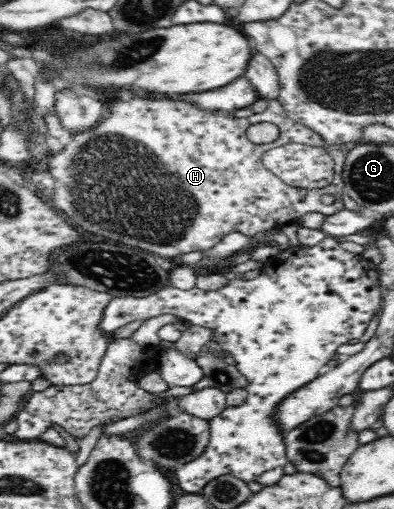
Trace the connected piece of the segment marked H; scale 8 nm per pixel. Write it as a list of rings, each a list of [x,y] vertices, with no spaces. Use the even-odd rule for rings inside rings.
[[[132,95],[130,99],[126,99],[126,97],[111,99],[106,96],[104,97],[104,103],[106,107],[108,107],[108,115],[104,115],[92,129],[74,132],[72,135],[69,135],[68,138],[63,139],[63,151],[57,154],[52,153],[46,158],[47,172],[50,173],[53,178],[48,182],[49,189],[52,189],[52,207],[56,207],[55,210],[61,213],[61,215],[65,214],[66,218],[68,217],[74,225],[81,227],[84,231],[92,233],[94,236],[98,235],[100,237],[106,237],[106,239],[114,239],[114,241],[132,245],[146,250],[147,252],[154,252],[161,260],[165,258],[172,259],[177,255],[184,256],[185,253],[196,250],[215,249],[217,243],[220,243],[221,239],[226,234],[233,232],[252,235],[263,230],[280,229],[287,224],[300,220],[306,213],[321,213],[327,216],[345,209],[344,182],[340,171],[344,169],[344,164],[346,164],[346,154],[339,154],[340,163],[335,168],[334,181],[319,191],[302,190],[301,188],[288,185],[284,180],[264,167],[262,164],[262,155],[264,155],[268,149],[280,147],[280,145],[284,145],[285,143],[292,143],[292,141],[294,141],[294,143],[305,143],[305,145],[328,148],[316,132],[306,128],[301,122],[287,117],[285,109],[278,100],[270,100],[268,102],[269,107],[264,113],[253,114],[247,119],[238,119],[235,117],[228,117],[226,114],[207,113],[202,111],[202,109],[196,109],[188,103],[177,101],[172,98],[152,97],[151,99],[151,97],[136,97]],[[263,122],[272,123],[280,132],[274,141],[264,143],[264,145],[256,145],[247,138],[247,131],[250,125]],[[324,195],[332,195],[332,197],[334,197],[333,203],[324,203],[324,201],[322,201]]]

